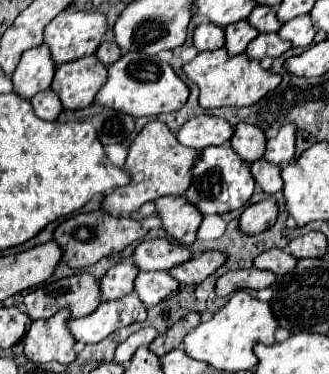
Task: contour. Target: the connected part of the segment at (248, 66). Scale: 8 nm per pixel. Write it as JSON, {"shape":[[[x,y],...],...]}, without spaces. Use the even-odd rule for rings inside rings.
{"shape":[[[219,48],[213,52],[199,52],[195,60],[183,66],[183,74],[199,86],[199,106],[201,108],[219,108],[219,106],[253,106],[259,102],[269,90],[277,88],[281,82],[279,74],[269,74],[259,66],[257,60],[249,60],[245,54],[231,56]]]}

